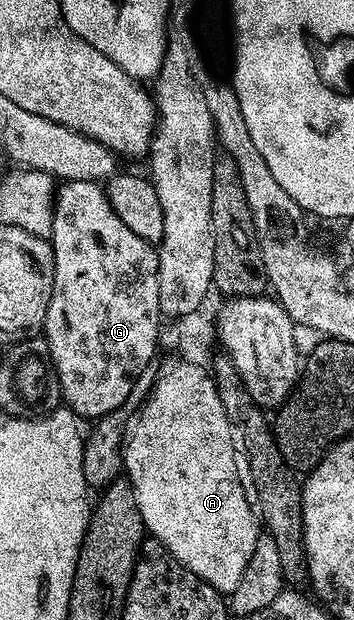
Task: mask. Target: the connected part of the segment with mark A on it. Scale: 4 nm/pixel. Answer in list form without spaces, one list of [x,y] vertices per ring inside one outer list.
[[[175,360],[165,363],[160,378],[151,382],[143,398],[144,406],[123,426],[122,469],[132,485],[145,530],[161,541],[199,581],[210,583],[221,595],[230,595],[238,587],[246,563],[250,563],[258,522],[244,498],[238,450],[226,411],[222,411],[222,399],[218,399],[215,380],[207,368],[192,361]]]

